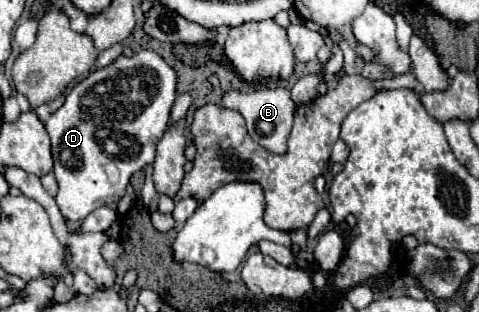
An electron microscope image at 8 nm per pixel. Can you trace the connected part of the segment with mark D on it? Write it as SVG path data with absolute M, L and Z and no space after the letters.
M141 52L133 56L121 54L119 60L91 72L85 80L81 80L67 94L65 104L45 122L47 132L51 136L53 158L55 158L53 174L59 182L57 204L63 218L67 220L67 230L71 234L81 232L81 222L95 208L110 204L116 207L125 194L129 178L137 170L153 164L155 146L163 136L163 130L167 130L169 126L169 114L175 102L175 94L177 94L177 72L159 54L153 52Z

